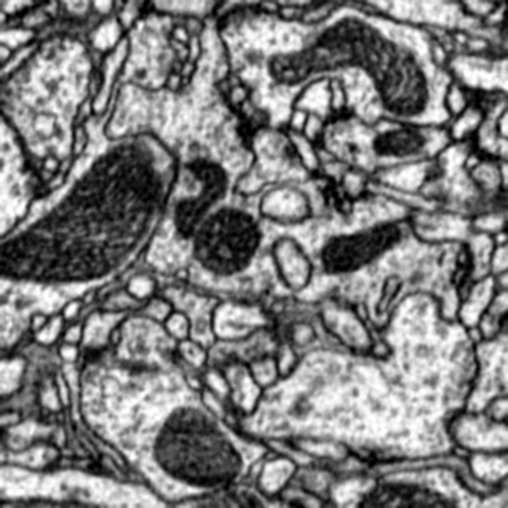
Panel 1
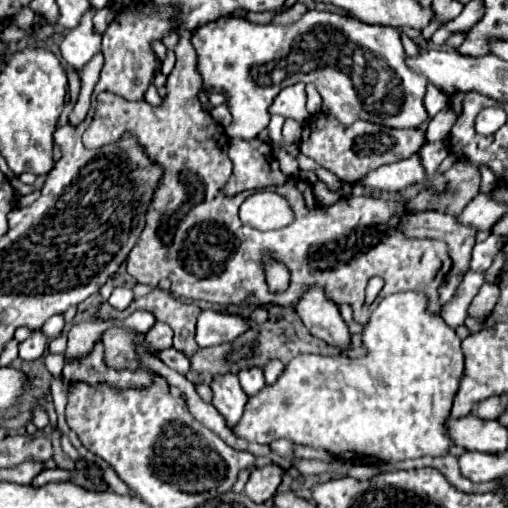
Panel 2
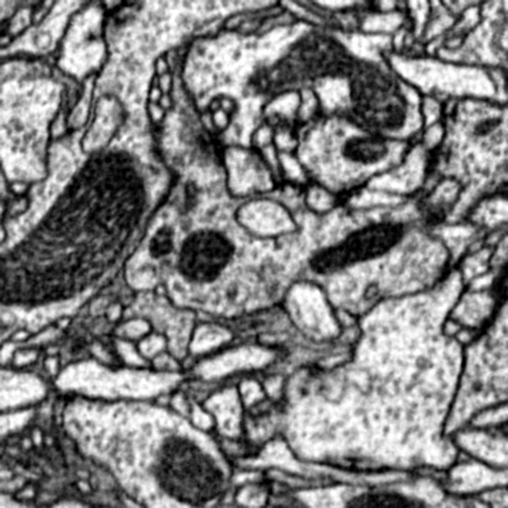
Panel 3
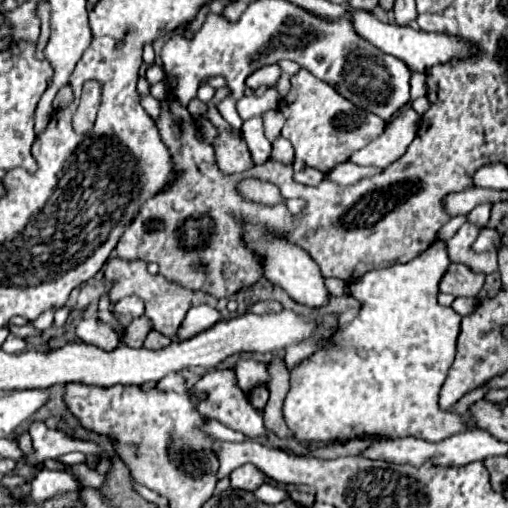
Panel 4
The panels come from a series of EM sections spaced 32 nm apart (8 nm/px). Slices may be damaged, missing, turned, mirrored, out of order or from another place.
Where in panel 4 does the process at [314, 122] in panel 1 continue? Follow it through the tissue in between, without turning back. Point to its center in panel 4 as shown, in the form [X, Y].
[274, 120]

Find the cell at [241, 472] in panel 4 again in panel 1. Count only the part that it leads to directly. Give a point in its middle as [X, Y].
[276, 473]

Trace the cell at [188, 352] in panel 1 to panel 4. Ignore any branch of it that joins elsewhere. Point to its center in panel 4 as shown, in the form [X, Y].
[156, 341]

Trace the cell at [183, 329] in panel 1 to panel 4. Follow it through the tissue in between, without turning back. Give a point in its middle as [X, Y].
[135, 335]

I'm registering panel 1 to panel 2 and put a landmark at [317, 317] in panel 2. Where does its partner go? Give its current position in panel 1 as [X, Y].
[334, 314]

